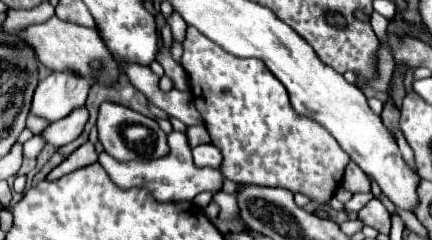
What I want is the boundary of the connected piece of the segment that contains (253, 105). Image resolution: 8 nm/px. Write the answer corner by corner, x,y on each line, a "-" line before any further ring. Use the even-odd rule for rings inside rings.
189,26
183,42
181,64
191,80
193,102
205,120
213,144
223,154
221,172
225,178
237,184
243,182
259,186
277,186
291,192
301,192
313,202
327,206
327,202
335,196
335,190
343,180
349,156
341,150
335,138
327,134
327,130
323,130
323,126
309,122
307,118
301,118
293,112
285,86
271,74
271,70
267,70
261,60
231,56
219,44
211,42
207,36
199,34
199,30

